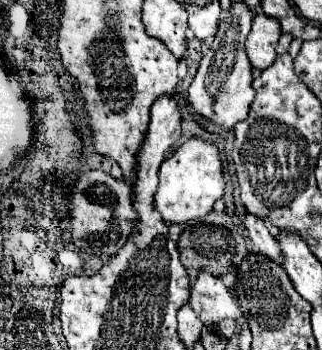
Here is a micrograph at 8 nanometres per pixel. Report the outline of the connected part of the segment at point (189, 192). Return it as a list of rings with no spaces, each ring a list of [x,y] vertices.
[[[192,137],[184,141],[172,157],[160,165],[160,185],[154,195],[154,205],[166,223],[182,223],[200,219],[212,211],[212,205],[224,195],[226,179],[222,173],[220,149],[216,143]]]

